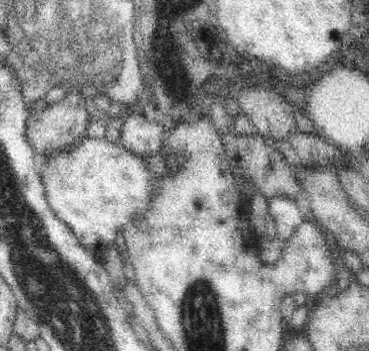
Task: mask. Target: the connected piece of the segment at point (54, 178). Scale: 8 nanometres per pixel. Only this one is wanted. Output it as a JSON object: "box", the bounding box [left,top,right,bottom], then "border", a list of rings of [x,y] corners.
{"box":[39,135,160,256],"border":[[[84,135],[82,138],[70,149],[44,153],[44,157],[39,160],[42,186],[48,207],[54,215],[73,231],[84,247],[102,256],[106,247],[114,243],[118,229],[122,230],[126,223],[130,223],[134,213],[142,213],[146,209],[152,195],[152,185],[160,175],[146,168],[143,156],[134,155],[121,146],[113,145],[105,137],[97,139]]]}

